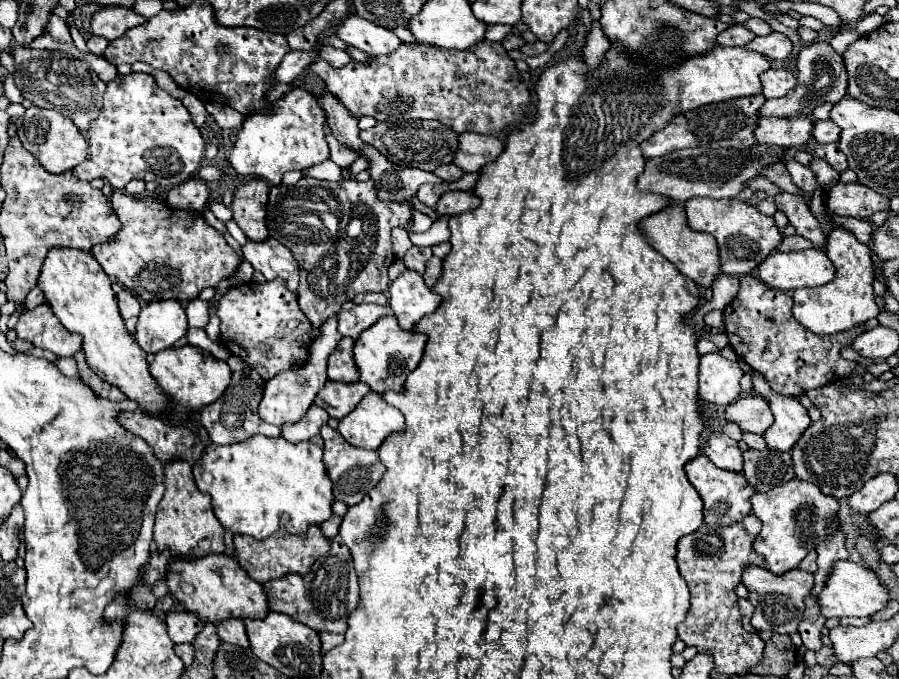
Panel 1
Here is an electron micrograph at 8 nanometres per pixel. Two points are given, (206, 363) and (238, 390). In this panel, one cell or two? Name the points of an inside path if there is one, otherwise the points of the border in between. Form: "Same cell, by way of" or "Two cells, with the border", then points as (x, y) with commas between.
Two cells, with the border (197, 415), (204, 406), (213, 404), (216, 400), (220, 399), (220, 396), (224, 395), (233, 373)

